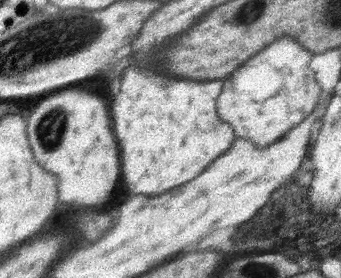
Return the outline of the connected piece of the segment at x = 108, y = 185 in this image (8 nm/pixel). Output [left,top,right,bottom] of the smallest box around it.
[29,89,120,206]

